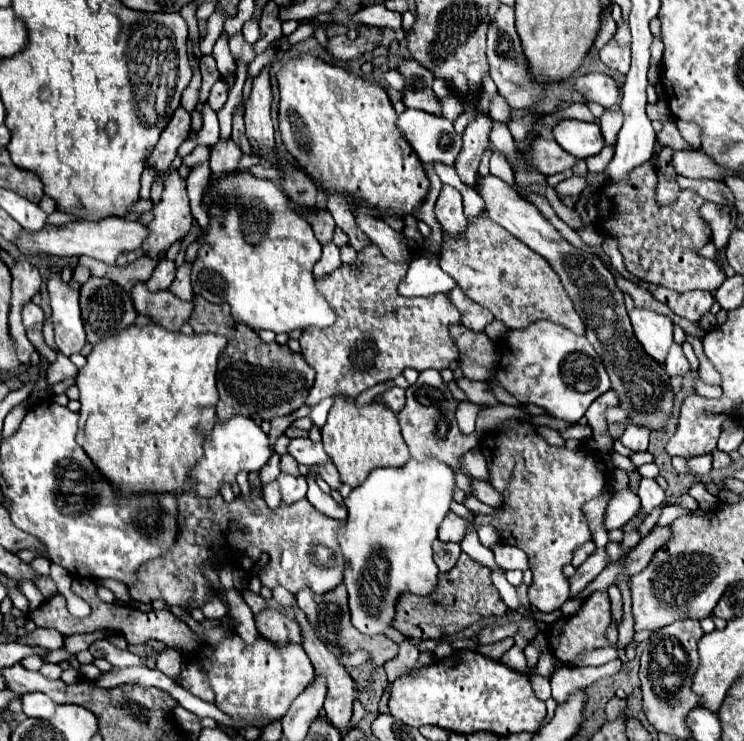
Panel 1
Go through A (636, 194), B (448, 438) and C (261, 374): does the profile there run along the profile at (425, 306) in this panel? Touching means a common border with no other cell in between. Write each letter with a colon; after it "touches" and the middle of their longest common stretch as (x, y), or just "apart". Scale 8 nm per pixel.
A: apart
B: touches (430, 368)
C: touches (314, 377)

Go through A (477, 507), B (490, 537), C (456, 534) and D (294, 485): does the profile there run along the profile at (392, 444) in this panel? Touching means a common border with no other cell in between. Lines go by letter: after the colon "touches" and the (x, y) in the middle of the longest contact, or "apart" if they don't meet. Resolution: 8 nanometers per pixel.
A: apart
B: apart
C: apart
D: apart

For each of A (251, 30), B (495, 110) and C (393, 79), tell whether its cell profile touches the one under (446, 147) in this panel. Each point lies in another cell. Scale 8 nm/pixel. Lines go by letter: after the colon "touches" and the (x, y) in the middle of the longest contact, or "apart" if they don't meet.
A: apart
B: apart
C: apart

